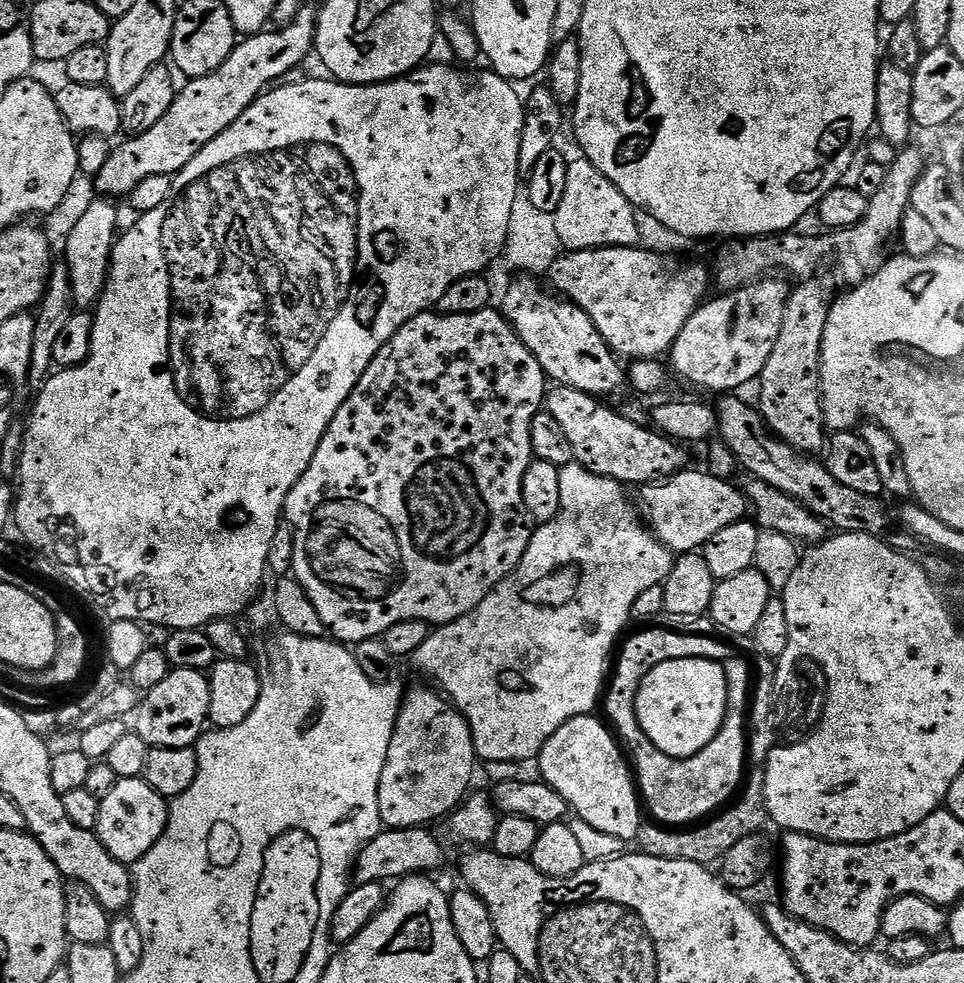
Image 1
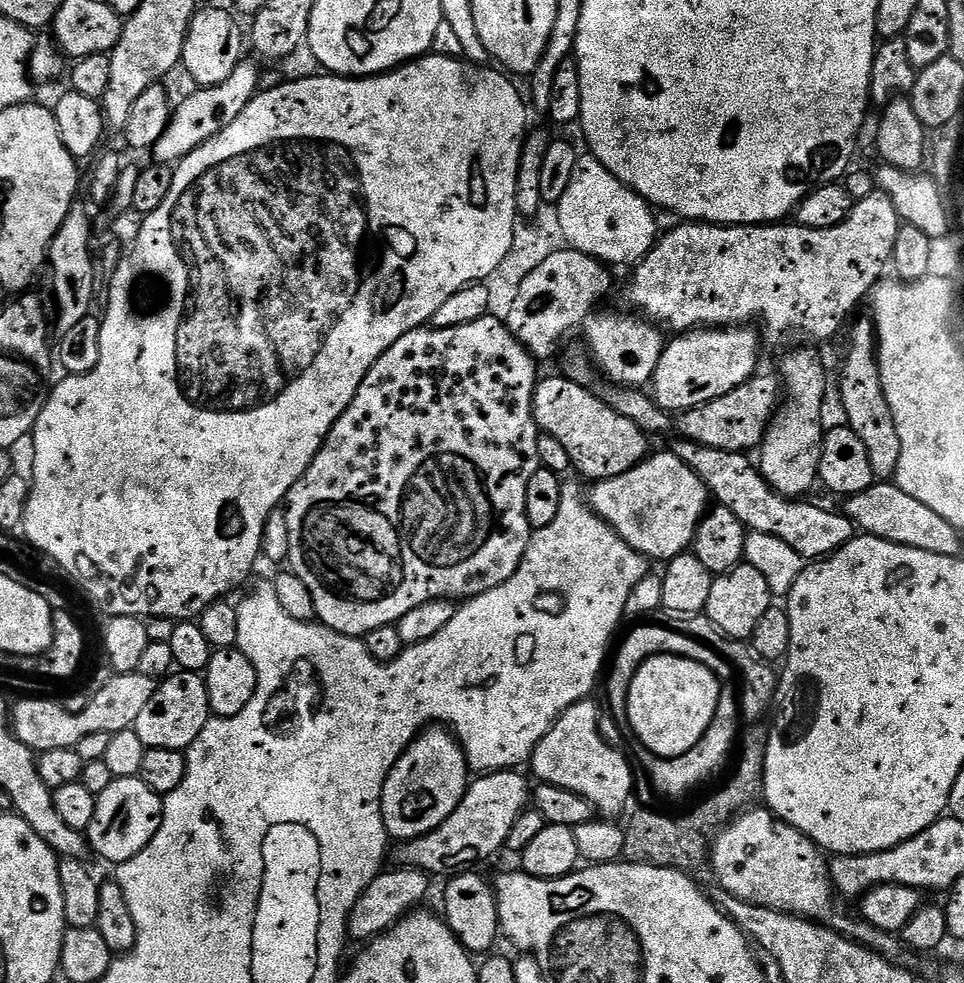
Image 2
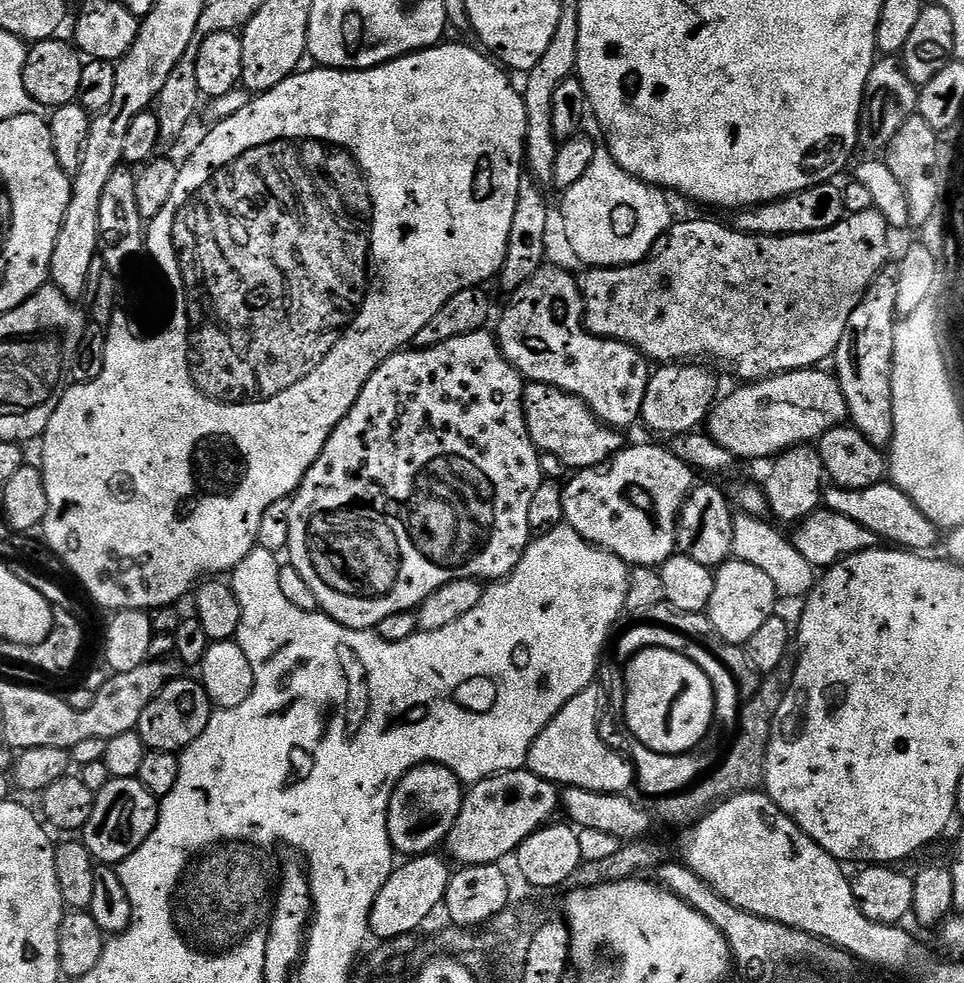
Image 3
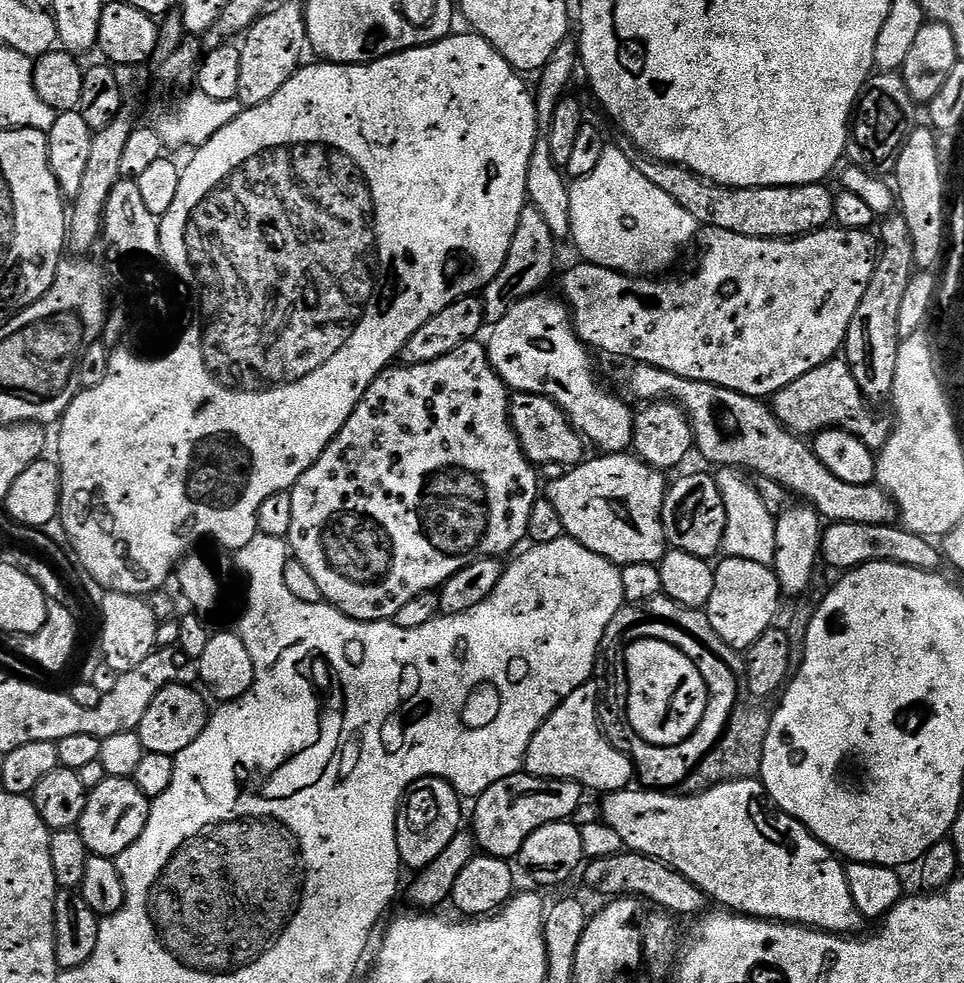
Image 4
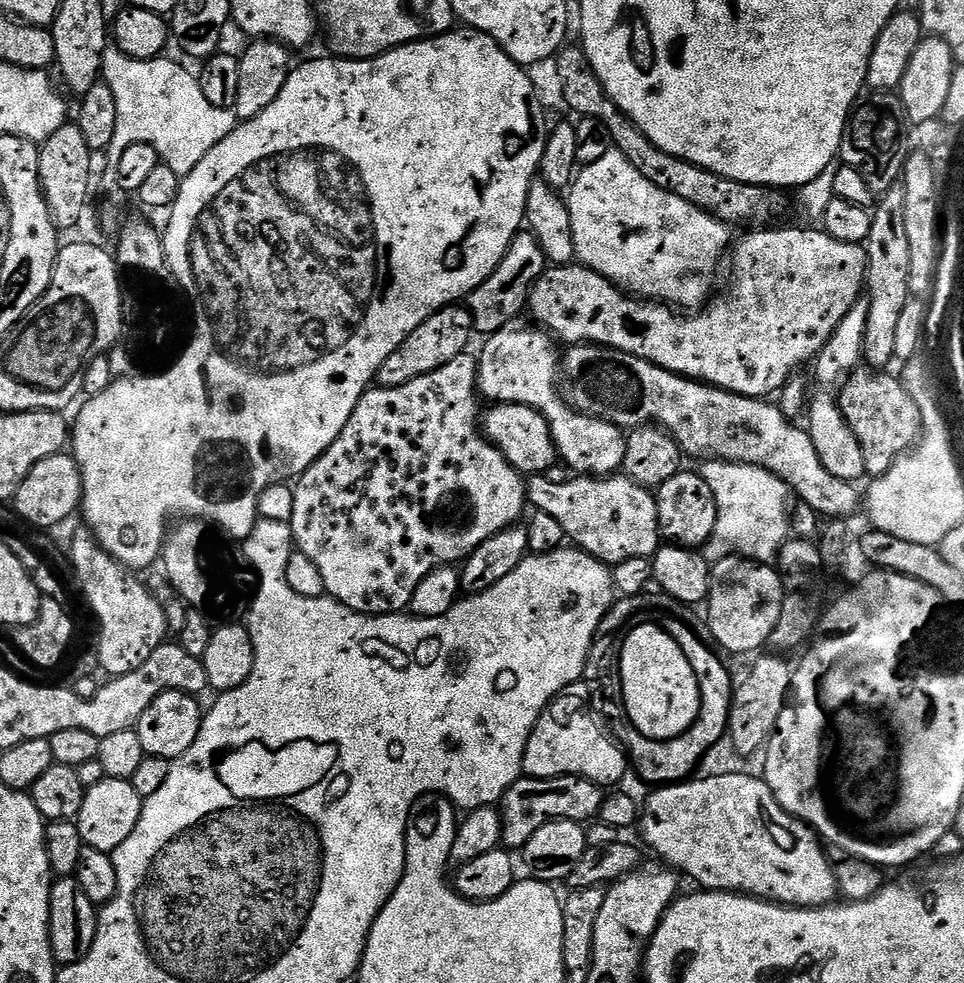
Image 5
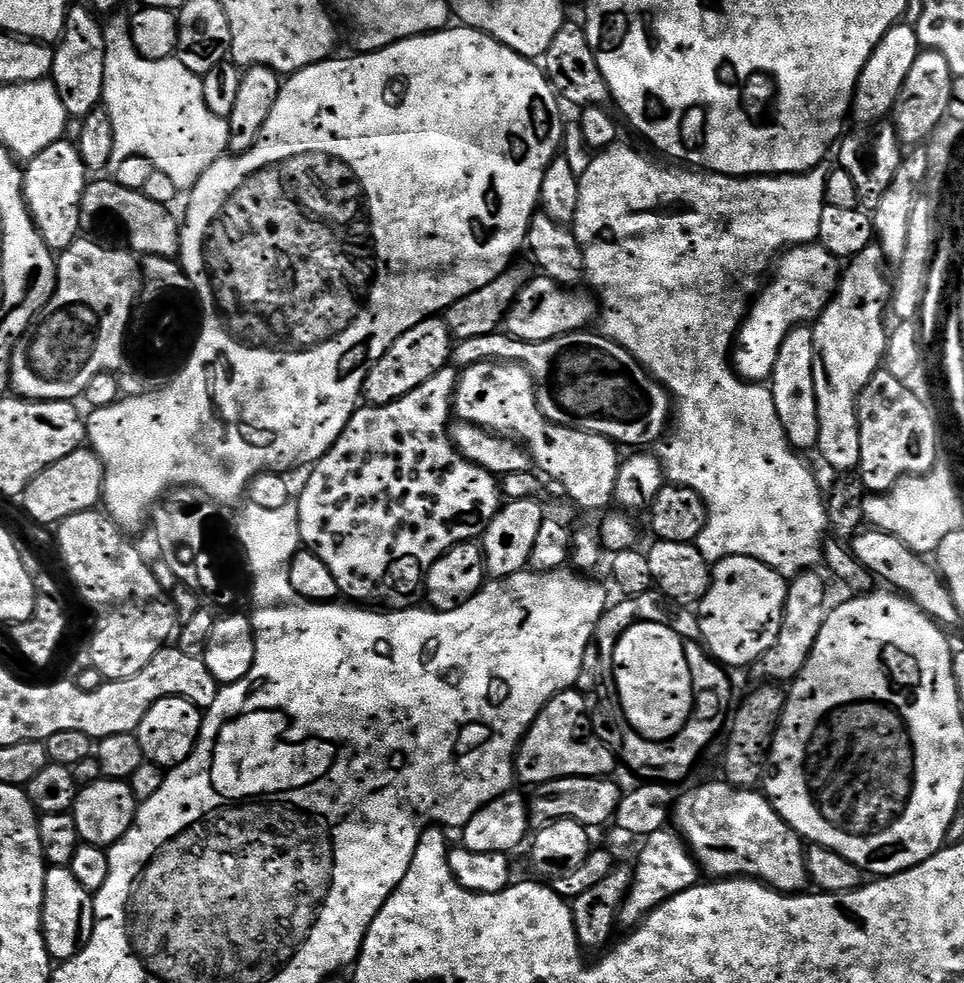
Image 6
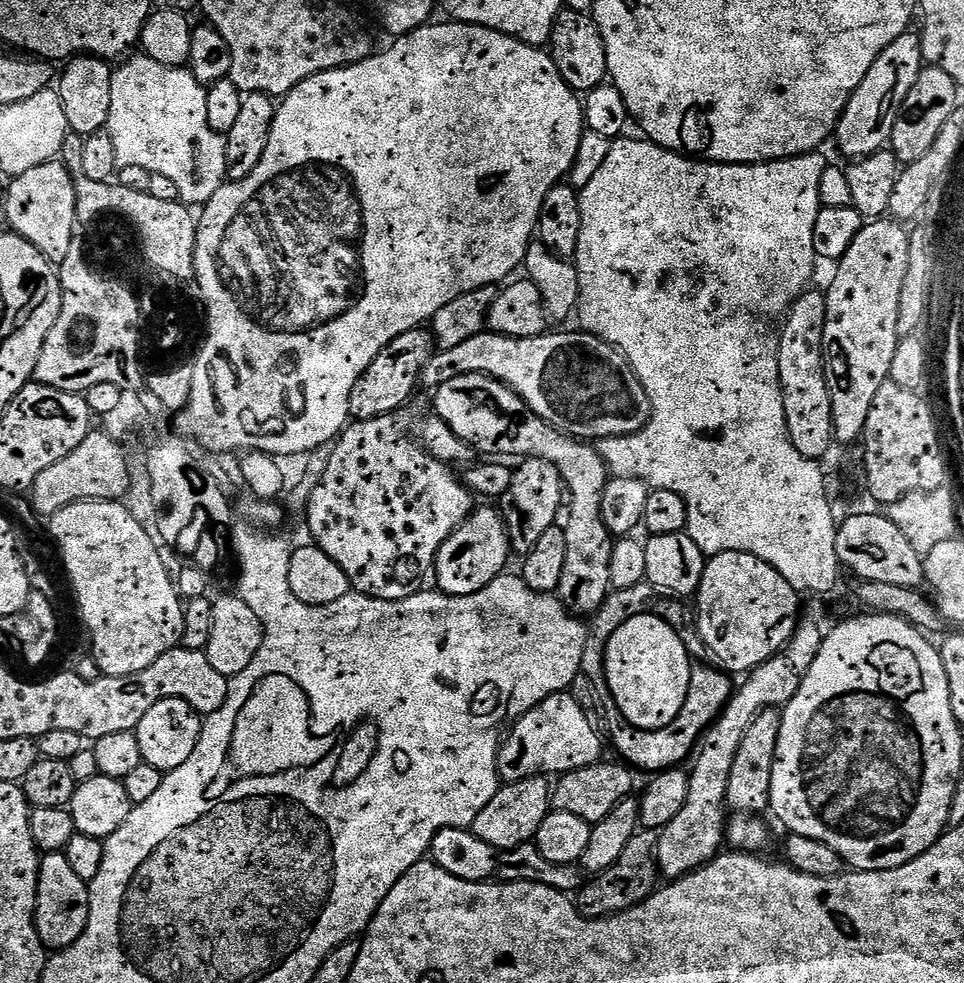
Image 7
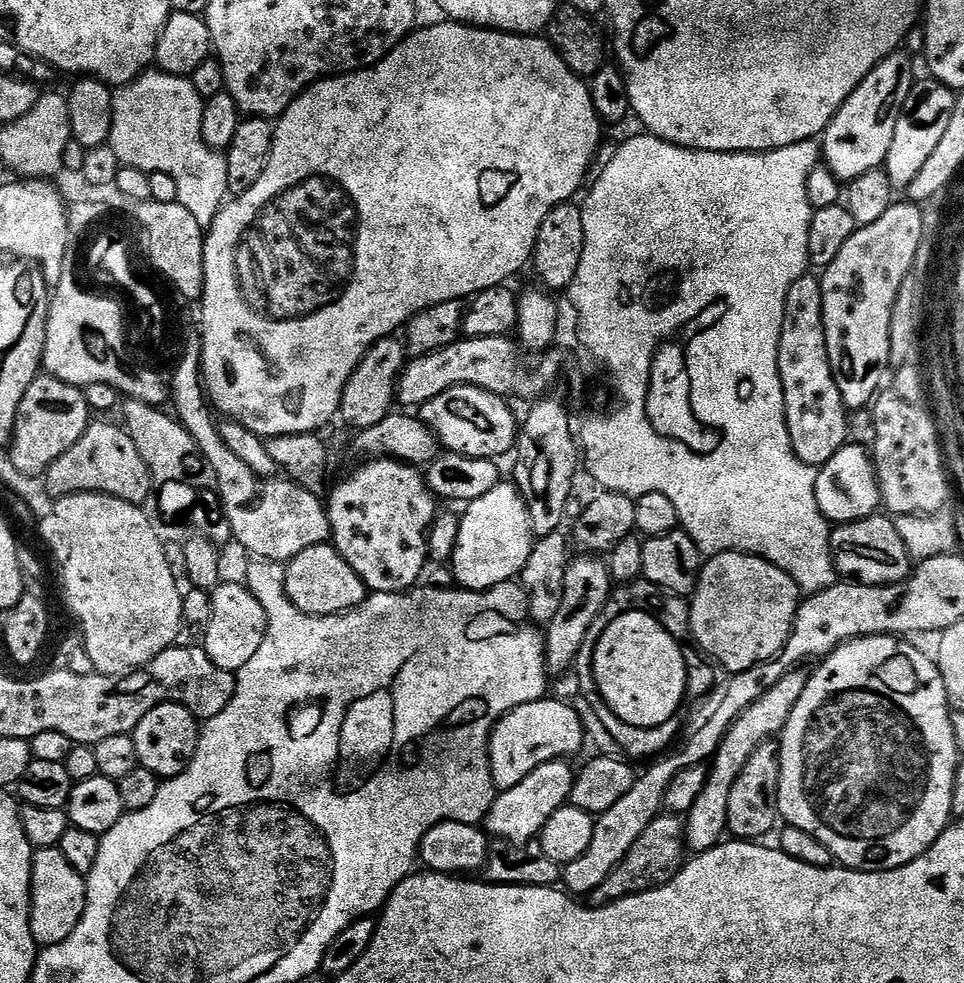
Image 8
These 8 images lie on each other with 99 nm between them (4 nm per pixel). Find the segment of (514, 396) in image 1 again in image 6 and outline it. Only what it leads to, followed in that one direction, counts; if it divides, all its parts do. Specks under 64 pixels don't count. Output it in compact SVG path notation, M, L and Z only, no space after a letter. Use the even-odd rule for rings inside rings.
M449 366L438 370L438 374L434 374L434 378L422 382L422 386L418 386L418 390L410 390L410 394L406 394L394 402L357 407L350 422L344 427L331 450L322 459L311 465L309 472L312 473L309 474L304 489L301 492L299 489L298 499L295 501L298 506L300 543L307 551L322 558L322 562L326 562L330 574L334 574L334 580L338 582L341 597L352 602L359 602L364 606L383 606L388 610L409 607L413 603L412 595L416 591L418 593L421 591L424 577L428 575L430 566L434 566L434 562L445 556L454 545L475 541L488 527L488 523L500 513L502 507L501 481L492 473L484 470L482 466L464 459L457 452L456 447L452 445L450 421L454 416L457 379L457 369Z

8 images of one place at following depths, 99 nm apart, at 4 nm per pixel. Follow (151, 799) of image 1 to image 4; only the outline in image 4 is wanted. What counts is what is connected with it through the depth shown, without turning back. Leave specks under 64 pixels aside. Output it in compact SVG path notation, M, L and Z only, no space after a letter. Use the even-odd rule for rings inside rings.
M109 776L98 787L89 791L86 810L82 810L82 818L78 825L89 853L93 856L113 858L120 856L122 850L134 846L142 830L146 830L151 809L148 796L142 794L142 790L138 790L138 786L133 784L131 779Z

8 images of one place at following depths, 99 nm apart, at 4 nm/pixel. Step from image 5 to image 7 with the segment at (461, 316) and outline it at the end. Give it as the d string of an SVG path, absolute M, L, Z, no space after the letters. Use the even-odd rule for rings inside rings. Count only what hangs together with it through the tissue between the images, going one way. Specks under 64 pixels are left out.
M418 327L406 334L398 334L398 338L394 338L394 342L390 342L390 346L383 348L378 358L374 358L374 362L370 362L366 374L358 378L350 394L349 417L353 421L373 420L379 416L399 413L399 408L411 398L416 384L418 388L424 368L433 354L434 341L431 331Z

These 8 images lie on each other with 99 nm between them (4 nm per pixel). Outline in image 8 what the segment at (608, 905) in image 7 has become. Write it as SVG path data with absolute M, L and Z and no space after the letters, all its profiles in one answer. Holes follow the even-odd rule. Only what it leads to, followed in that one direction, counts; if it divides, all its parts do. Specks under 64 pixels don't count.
M661 814L656 816L642 830L638 842L630 846L630 850L606 874L602 886L598 886L593 892L589 892L586 900L591 907L601 908L607 904L615 904L617 900L642 894L670 882L676 877L680 869L686 863L686 841L684 839L685 821L679 815Z

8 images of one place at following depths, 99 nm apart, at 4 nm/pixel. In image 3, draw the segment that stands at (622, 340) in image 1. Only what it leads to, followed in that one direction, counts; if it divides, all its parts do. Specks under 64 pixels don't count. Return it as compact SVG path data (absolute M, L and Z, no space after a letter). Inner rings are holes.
M551 266L540 268L509 300L500 320L498 343L525 381L558 386L582 398L601 422L617 430L640 420L650 361L632 345L594 336L584 327L582 288L573 273Z

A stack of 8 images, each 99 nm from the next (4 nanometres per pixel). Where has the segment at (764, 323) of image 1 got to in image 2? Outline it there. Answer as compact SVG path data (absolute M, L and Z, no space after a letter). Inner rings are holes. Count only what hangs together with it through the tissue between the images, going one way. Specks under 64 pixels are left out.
M728 326L723 330L698 328L677 335L665 343L662 358L658 358L658 366L652 375L650 396L656 406L669 414L701 408L722 394L730 394L730 390L757 375L760 344L761 337L752 326Z

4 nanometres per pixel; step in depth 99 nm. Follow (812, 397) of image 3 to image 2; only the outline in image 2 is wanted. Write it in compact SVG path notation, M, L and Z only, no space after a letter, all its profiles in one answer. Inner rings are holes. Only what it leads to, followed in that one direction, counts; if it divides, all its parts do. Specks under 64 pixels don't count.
M757 374L742 386L730 390L730 394L722 394L703 404L701 408L692 408L689 412L679 413L679 435L701 448L710 447L745 454L759 449L760 443L764 441L768 424L782 403L781 381L775 375L772 376Z

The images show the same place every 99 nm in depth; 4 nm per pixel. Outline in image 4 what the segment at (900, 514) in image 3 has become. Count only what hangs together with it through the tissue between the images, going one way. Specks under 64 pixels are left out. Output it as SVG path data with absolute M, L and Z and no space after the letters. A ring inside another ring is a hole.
M628 362L625 365L620 372L619 391L629 392L633 401L655 402L667 398L679 404L687 412L692 424L695 451L700 451L710 463L724 464L720 466L728 470L753 468L756 476L765 476L780 483L793 497L811 504L828 522L897 523L896 503L879 484L873 482L850 486L850 482L834 478L834 474L830 474L830 470L818 462L815 452L801 437L780 425L771 407L763 399L744 396L741 392L717 384L687 380L649 364Z

